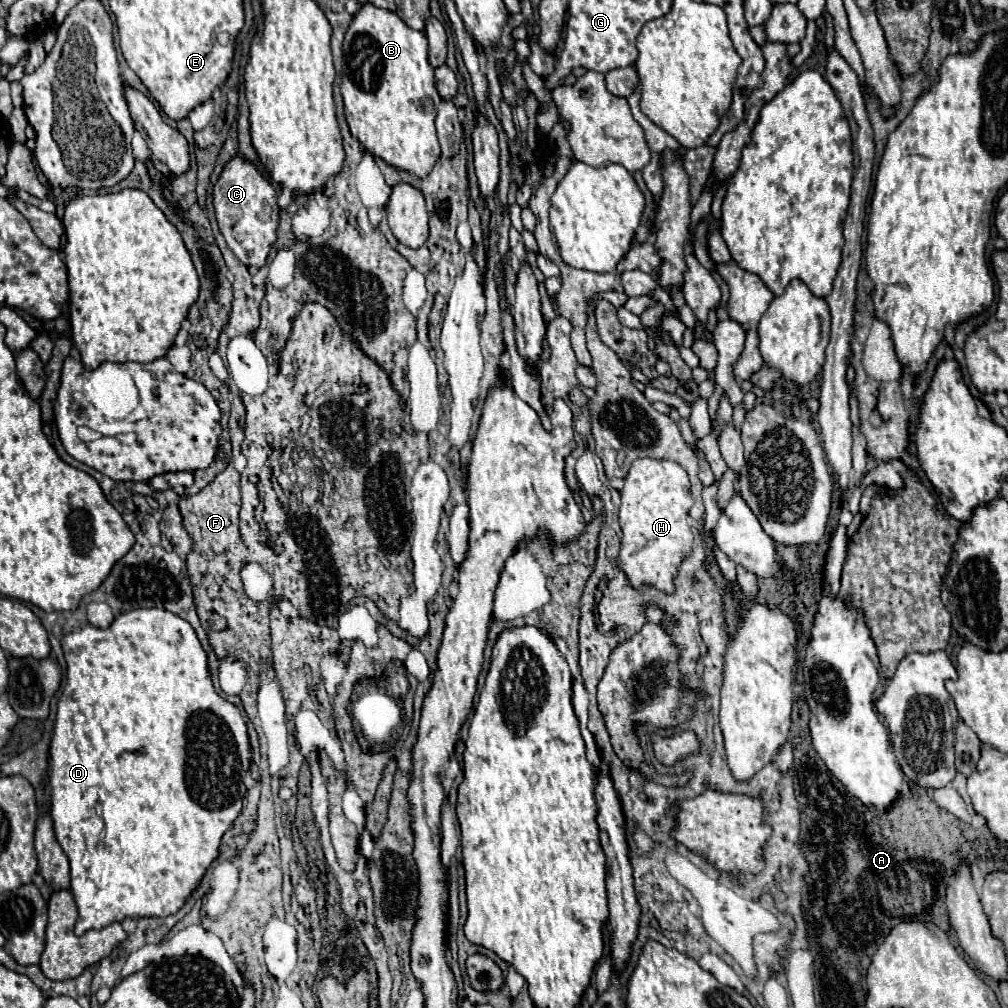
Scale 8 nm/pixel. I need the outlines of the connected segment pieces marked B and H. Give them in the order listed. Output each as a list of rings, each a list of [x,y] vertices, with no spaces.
[[[362,5],[346,31],[344,59],[340,89],[352,135],[386,163],[426,177],[440,157],[434,119],[442,99],[428,65],[424,33],[404,25],[394,11]]]
[[[636,459],[624,479],[624,489],[620,491],[622,505],[620,505],[620,527],[622,527],[622,543],[618,553],[620,571],[628,577],[628,585],[640,589],[640,585],[652,585],[660,591],[672,593],[674,577],[678,573],[680,563],[688,553],[692,553],[692,529],[688,525],[688,511],[692,507],[690,495],[690,481],[686,471],[672,461],[656,461],[656,459]]]

